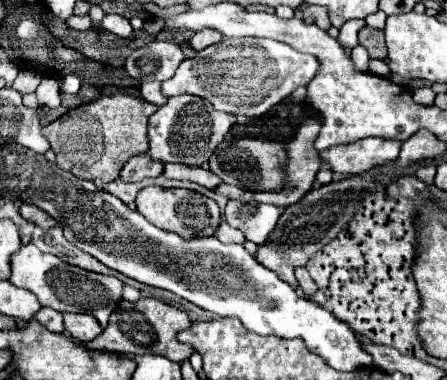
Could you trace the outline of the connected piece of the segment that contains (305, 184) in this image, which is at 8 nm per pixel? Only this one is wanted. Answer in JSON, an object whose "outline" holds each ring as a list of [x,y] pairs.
{"outline":[[[305,120],[297,132],[297,136],[288,142],[287,144],[287,180],[285,180],[285,188],[283,192],[277,192],[277,194],[253,194],[253,192],[247,192],[247,190],[241,190],[237,186],[229,186],[229,184],[219,184],[215,188],[217,194],[223,194],[227,198],[233,198],[233,200],[257,200],[257,202],[267,202],[267,204],[277,204],[277,206],[291,206],[293,202],[297,202],[299,198],[303,198],[303,194],[307,194],[307,190],[313,188],[313,182],[315,182],[315,174],[319,172],[321,168],[321,162],[319,162],[319,154],[313,146],[317,134],[319,134],[319,122],[317,120]]]}

